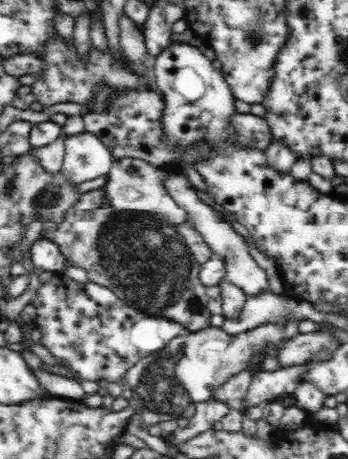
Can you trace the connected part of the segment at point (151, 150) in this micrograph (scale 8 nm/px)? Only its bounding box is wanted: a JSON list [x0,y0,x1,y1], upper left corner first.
[83,89,179,167]

